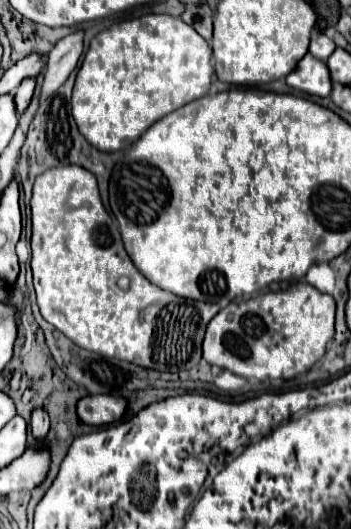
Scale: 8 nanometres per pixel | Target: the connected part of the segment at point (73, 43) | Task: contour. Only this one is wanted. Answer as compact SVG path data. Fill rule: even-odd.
M83 31L71 33L55 43L49 51L49 59L43 71L43 85L41 85L41 103L53 95L77 67L77 61L83 53Z

